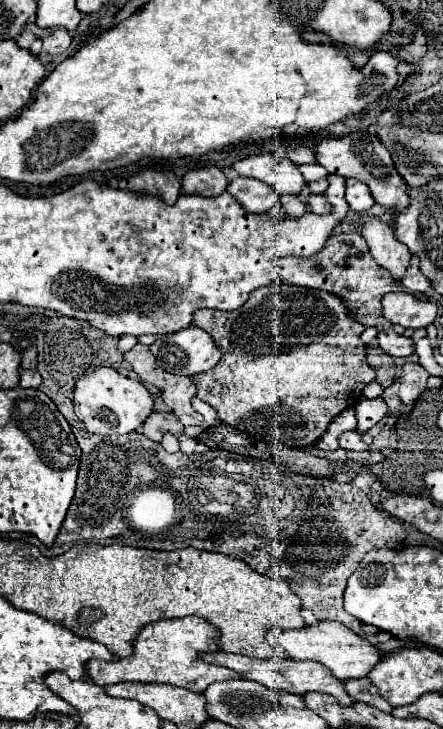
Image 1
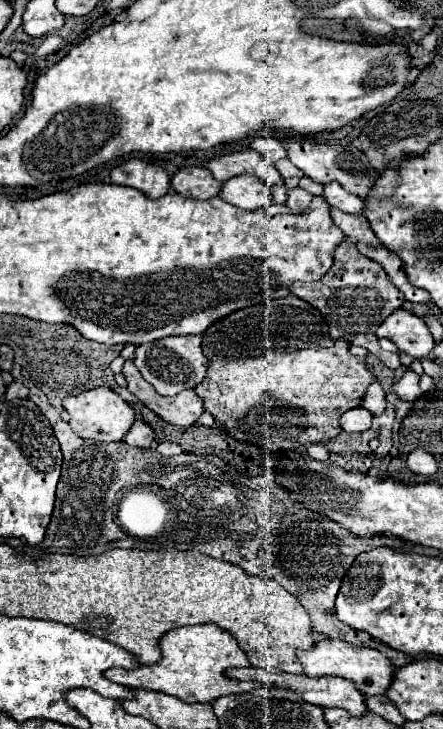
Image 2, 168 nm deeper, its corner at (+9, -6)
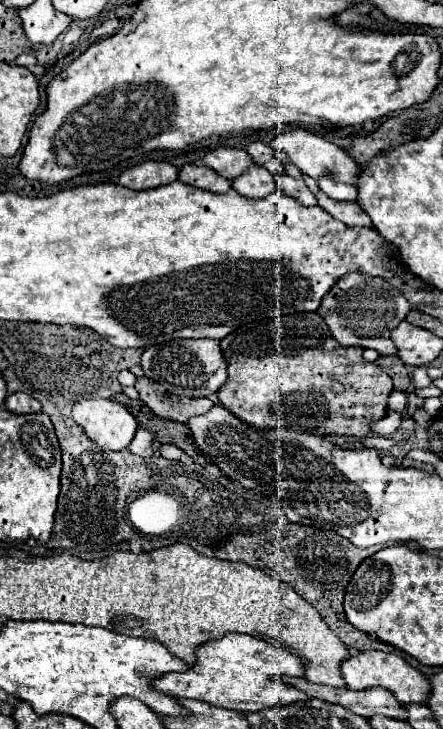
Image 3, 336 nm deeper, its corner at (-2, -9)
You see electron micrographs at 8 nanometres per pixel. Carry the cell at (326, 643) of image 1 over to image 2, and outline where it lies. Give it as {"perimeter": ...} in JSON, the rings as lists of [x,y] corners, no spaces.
{"perimeter":[[[324,638],[310,650],[298,650],[296,658],[308,676],[340,676],[352,680],[362,694],[384,694],[384,688],[388,688],[394,672],[394,666],[382,652],[334,638]]]}

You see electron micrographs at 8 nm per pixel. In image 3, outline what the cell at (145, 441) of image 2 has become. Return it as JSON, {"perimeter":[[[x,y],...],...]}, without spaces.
{"perimeter":[[[139,429],[133,437],[133,441],[129,443],[129,451],[139,457],[151,457],[155,453],[153,451],[153,435],[149,431]]]}

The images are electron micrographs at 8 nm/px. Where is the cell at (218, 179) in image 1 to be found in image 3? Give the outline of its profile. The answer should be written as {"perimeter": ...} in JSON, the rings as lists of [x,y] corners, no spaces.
{"perimeter":[[[183,165],[183,169],[179,171],[179,181],[213,193],[225,193],[227,189],[231,189],[229,179],[223,179],[221,175],[203,165]]]}

